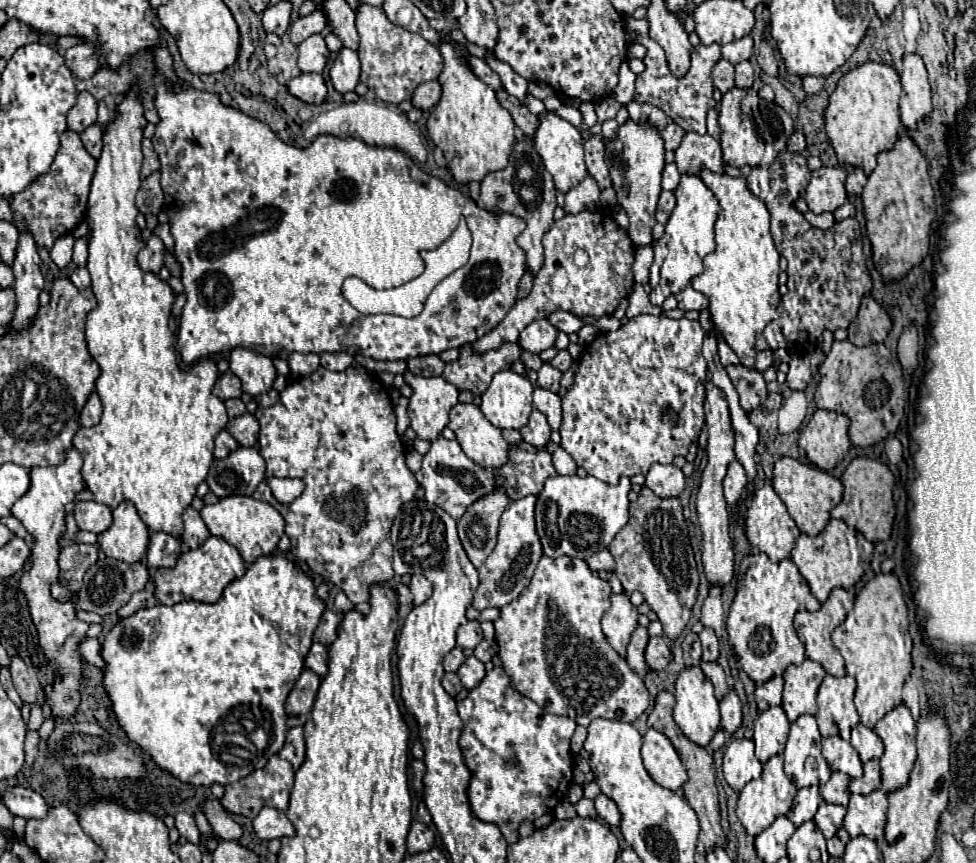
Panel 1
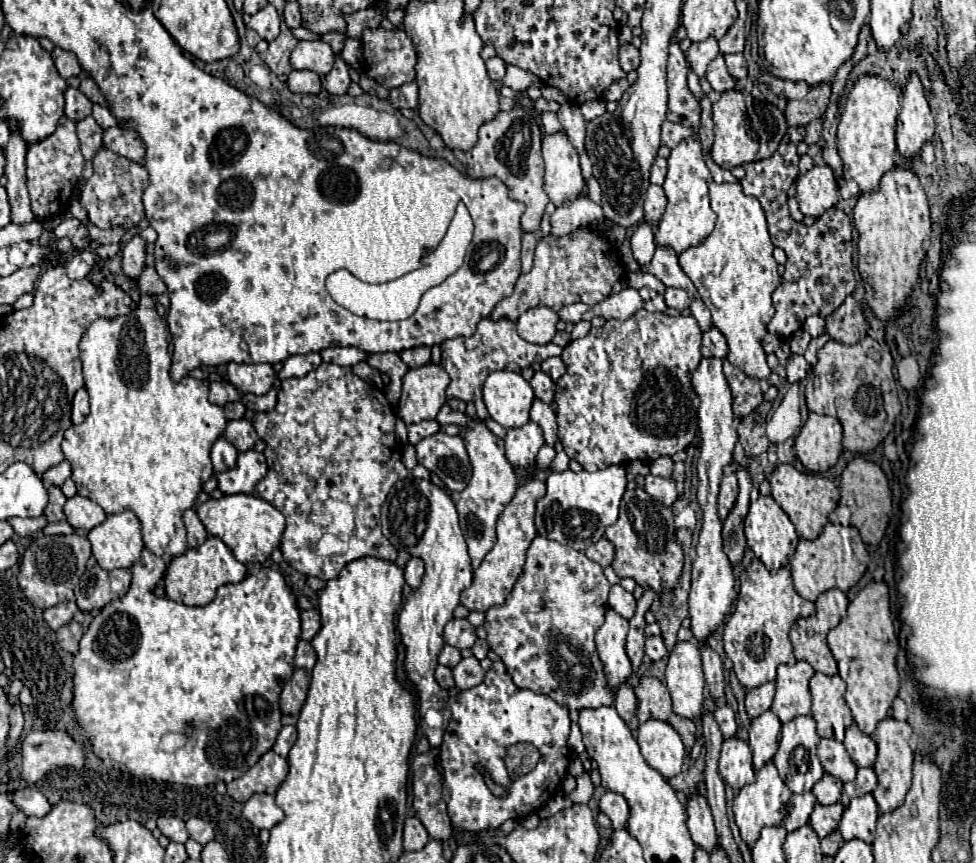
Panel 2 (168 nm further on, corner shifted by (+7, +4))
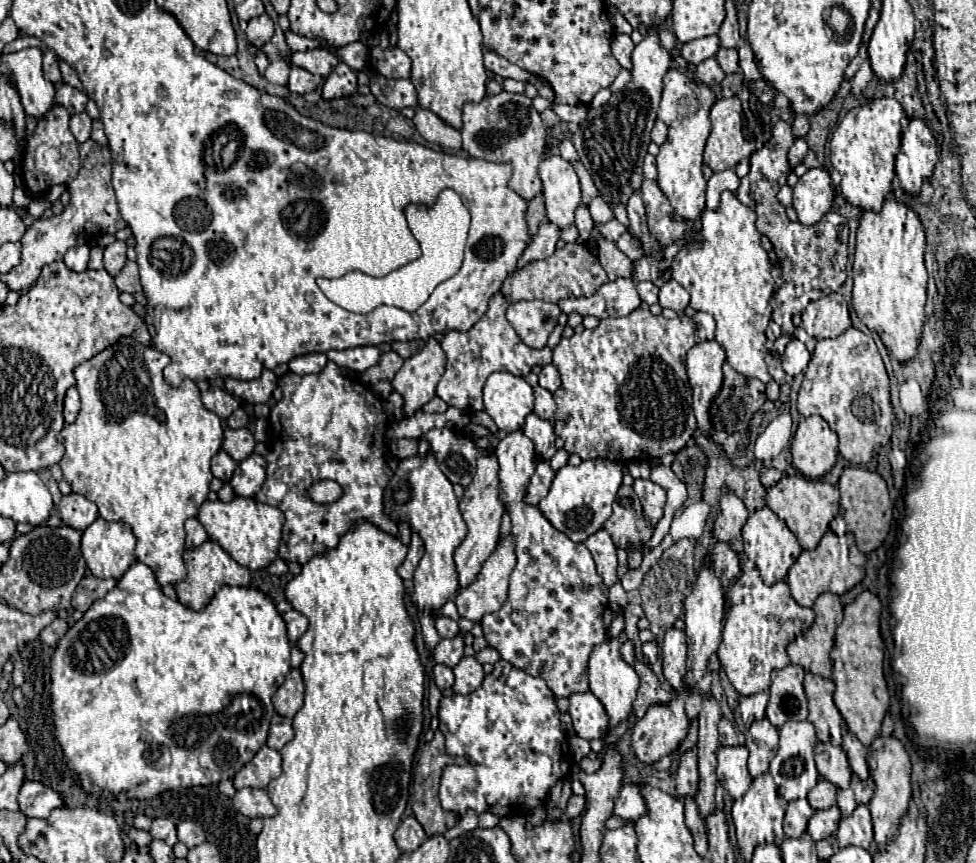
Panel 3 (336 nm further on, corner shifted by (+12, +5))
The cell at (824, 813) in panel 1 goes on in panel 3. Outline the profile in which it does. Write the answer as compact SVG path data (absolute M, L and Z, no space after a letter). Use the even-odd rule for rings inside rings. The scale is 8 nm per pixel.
M833 805L829 809L823 809L823 811L815 811L813 817L809 819L809 825L807 825L807 831L809 835L815 839L815 841L821 841L829 835L833 835L837 831L837 825L841 821L841 813L839 813L839 807Z

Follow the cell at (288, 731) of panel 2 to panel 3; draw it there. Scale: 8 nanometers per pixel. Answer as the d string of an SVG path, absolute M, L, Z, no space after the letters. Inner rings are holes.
M283 721L279 725L271 725L271 731L269 731L269 739L267 739L267 745L271 749L281 749L287 741L293 739L293 727L289 721Z

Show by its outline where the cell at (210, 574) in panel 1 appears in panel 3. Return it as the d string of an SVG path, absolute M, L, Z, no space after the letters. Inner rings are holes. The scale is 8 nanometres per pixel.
M205 541L203 545L195 547L195 549L187 549L183 553L183 561L187 567L187 577L179 583L175 583L175 591L177 597L181 601L181 605L193 609L193 611L201 611L209 599L223 587L223 585L239 585L245 587L251 581L249 569L241 567L239 563L235 563L215 541Z

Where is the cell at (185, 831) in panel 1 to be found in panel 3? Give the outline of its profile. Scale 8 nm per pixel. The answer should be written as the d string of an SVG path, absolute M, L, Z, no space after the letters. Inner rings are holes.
M153 819L149 833L153 839L161 839L171 847L177 843L177 829L175 829L175 823L169 819Z

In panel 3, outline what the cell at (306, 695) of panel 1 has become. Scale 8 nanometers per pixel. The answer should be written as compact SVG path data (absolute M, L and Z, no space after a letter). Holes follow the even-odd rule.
M291 669L289 675L285 677L285 683L277 689L277 693L273 695L273 705L275 711L285 717L285 719L293 719L295 713L301 709L303 705L303 677L299 669Z

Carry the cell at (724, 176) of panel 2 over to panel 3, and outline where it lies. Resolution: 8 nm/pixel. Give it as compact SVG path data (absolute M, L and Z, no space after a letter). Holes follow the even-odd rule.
M727 169L727 171L721 171L721 173L713 173L713 177L707 181L707 207L709 209L717 209L721 191L729 189L729 191L735 193L737 187L739 187L739 177L735 175L733 169Z

